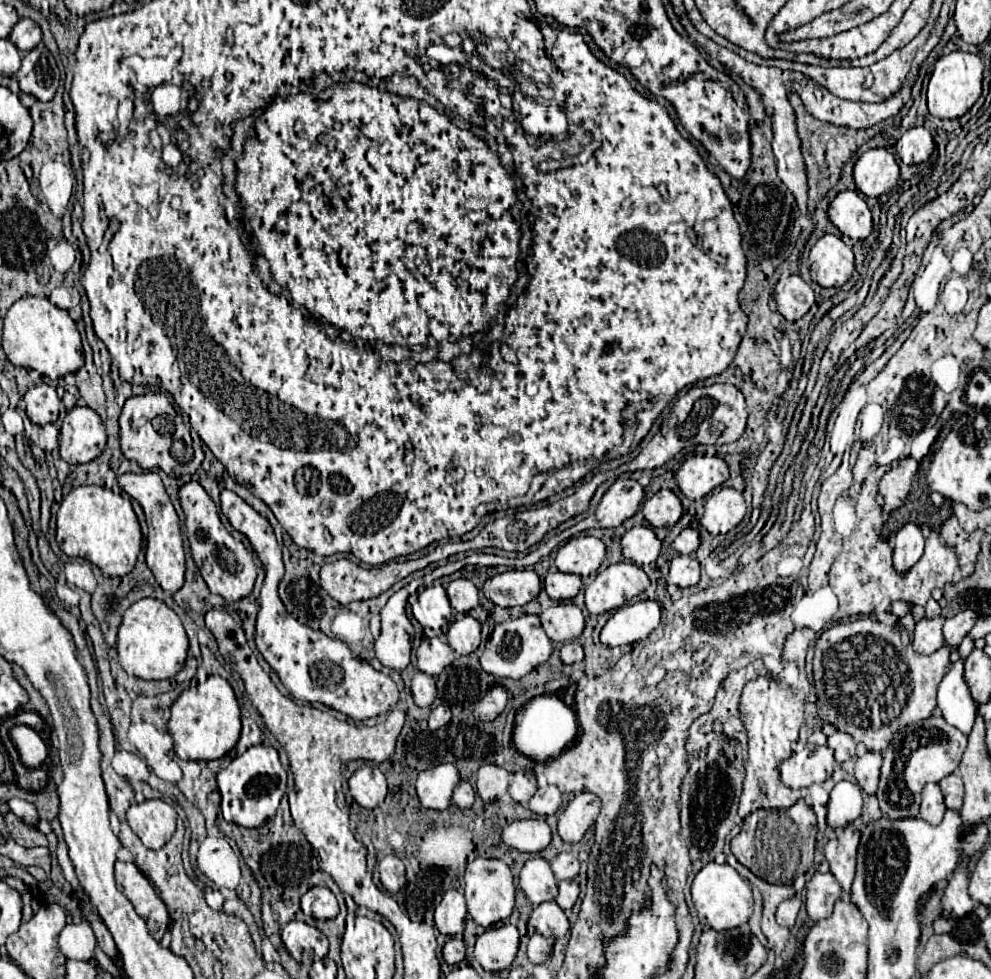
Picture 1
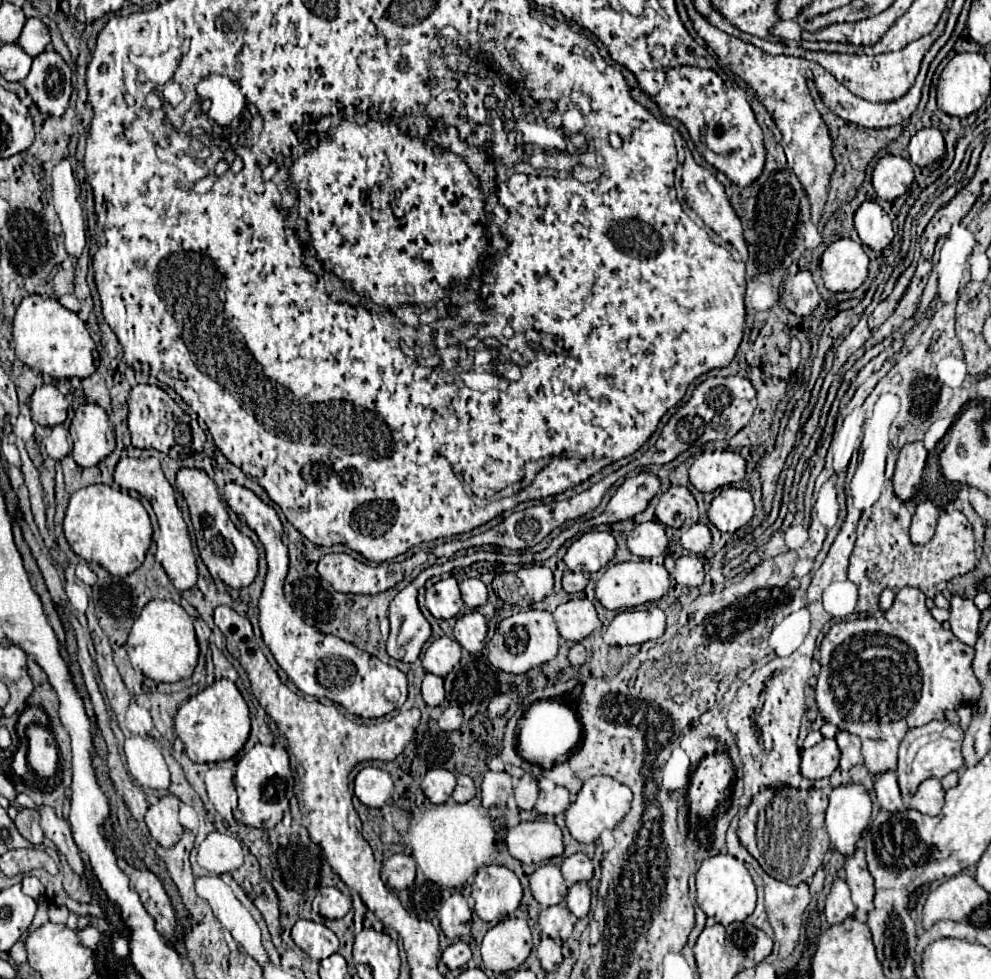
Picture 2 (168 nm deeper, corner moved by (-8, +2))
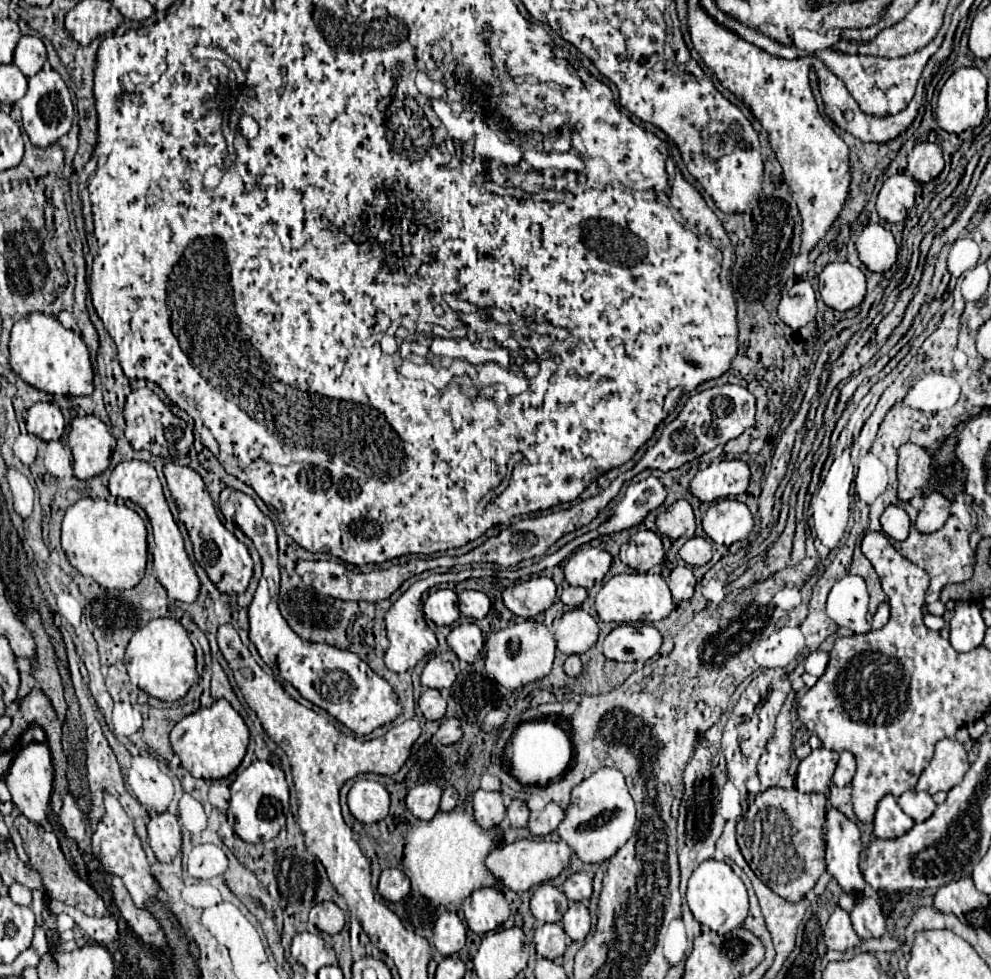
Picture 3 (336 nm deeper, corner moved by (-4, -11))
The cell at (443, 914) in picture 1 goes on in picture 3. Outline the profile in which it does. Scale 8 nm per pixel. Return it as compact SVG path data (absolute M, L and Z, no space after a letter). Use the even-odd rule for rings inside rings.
M446 911L434 925L434 945L446 957L458 953L466 943L466 927L454 911Z

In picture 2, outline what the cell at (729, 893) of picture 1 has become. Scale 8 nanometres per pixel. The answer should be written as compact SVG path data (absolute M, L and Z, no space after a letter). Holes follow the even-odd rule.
M716 854L702 860L696 872L696 902L708 918L728 926L730 922L746 920L756 906L756 886L750 872L730 854Z

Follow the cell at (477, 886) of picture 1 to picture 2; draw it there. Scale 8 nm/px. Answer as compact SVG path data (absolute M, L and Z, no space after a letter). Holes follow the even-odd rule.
M484 866L472 882L474 912L484 922L498 922L512 914L522 898L518 876L506 866Z

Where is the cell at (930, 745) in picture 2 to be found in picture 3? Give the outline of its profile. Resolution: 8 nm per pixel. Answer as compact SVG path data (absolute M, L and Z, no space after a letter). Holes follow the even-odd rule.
M942 739L936 743L936 751L934 757L930 761L930 765L922 771L918 783L916 783L916 791L950 791L954 785L958 785L964 777L964 773L968 771L970 763L966 759L966 751L962 747L962 743L958 743L956 739Z

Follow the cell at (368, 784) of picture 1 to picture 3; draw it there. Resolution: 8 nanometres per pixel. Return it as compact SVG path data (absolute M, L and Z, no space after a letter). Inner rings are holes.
M356 781L348 791L350 813L360 823L378 823L388 815L388 791L376 781Z

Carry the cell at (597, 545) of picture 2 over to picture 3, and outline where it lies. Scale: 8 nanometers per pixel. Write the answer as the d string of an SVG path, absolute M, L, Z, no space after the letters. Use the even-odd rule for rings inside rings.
M584 545L564 565L564 577L574 587L592 589L594 583L602 581L604 575L610 571L612 555L604 549Z

